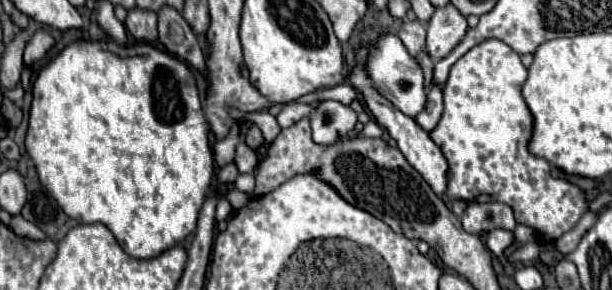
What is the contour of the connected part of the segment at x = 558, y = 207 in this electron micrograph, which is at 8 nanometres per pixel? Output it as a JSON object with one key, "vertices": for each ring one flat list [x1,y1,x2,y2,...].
{"vertices":[[500,40,480,42,468,50,452,68,444,86,444,114,438,126,430,132,434,144,442,150,448,162,448,186,446,196,450,200,470,202,504,202,514,210,516,224,534,228,538,242,556,242,564,232,572,230,580,216,588,212,590,204,586,192,564,178,550,174,550,164,544,158,530,154,528,142,532,138,534,118,522,96,522,84,528,70,520,62,520,56]]}

